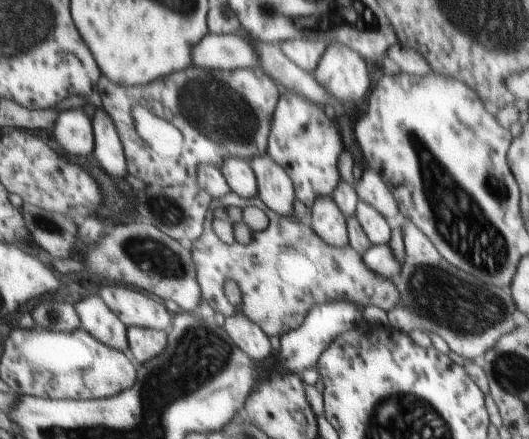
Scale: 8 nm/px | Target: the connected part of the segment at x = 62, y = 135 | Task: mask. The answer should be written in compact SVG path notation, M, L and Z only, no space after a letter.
M83 107L61 113L54 129L57 141L71 155L91 157L96 151L94 118Z

